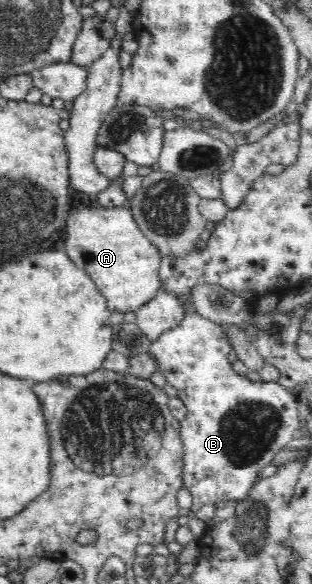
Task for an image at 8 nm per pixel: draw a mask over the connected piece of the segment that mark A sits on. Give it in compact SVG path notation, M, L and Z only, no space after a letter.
M92 204L89 207L70 209L66 216L67 255L78 269L82 269L94 281L111 312L136 312L161 291L159 269L163 255L137 228L130 208Z

